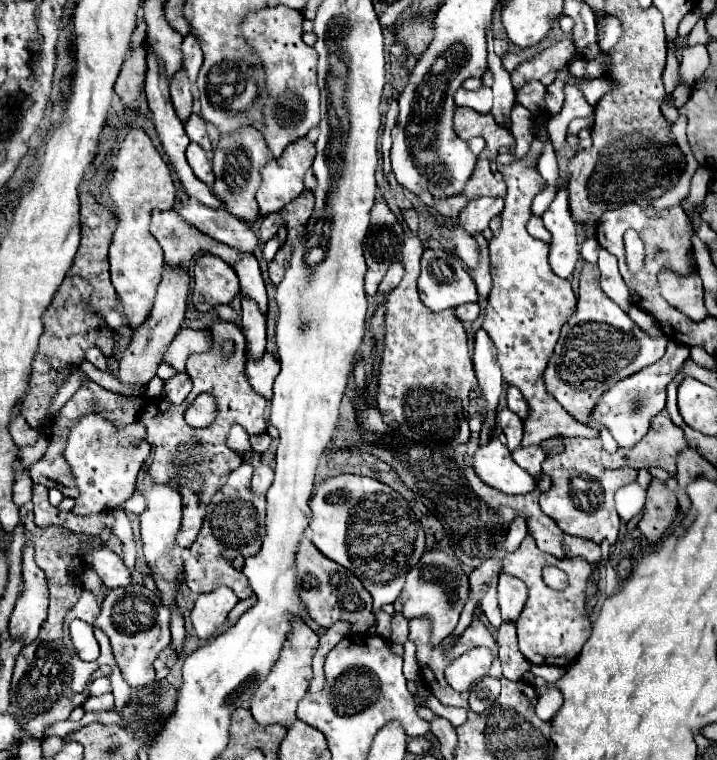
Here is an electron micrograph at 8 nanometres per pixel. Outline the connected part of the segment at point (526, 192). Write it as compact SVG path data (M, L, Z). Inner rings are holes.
M532 140L528 154L512 164L498 164L498 170L504 176L508 186L506 214L502 214L500 234L490 240L490 272L492 272L492 290L488 294L486 318L482 328L492 338L498 348L498 364L506 384L516 386L524 400L528 402L528 418L524 420L524 438L520 446L540 444L554 436L584 436L596 438L598 432L586 424L574 420L560 404L556 404L544 390L540 376L554 354L560 328L576 312L576 296L568 280L558 278L548 266L548 244L532 238L526 232L526 224L532 216L530 204L538 192L544 188L544 180L532 162L542 154L542 142Z

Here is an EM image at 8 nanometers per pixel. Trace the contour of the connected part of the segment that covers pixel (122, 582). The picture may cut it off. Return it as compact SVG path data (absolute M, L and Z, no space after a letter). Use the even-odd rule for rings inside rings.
M108 548L94 550L92 556L92 568L98 572L106 588L118 588L118 586L128 586L130 580L130 570L124 566L122 558L114 554Z

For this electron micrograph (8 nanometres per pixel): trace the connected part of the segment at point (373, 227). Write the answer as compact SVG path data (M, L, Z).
M378 200L370 214L370 228L364 240L364 258L368 264L366 272L366 294L374 296L386 270L400 258L404 242L404 230L396 216L388 210L384 200Z

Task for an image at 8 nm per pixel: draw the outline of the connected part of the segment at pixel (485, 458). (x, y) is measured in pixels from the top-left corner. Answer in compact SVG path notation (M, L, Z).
M492 438L486 446L480 446L472 456L472 468L484 484L502 490L504 494L526 494L536 488L534 476L522 470L498 438Z

